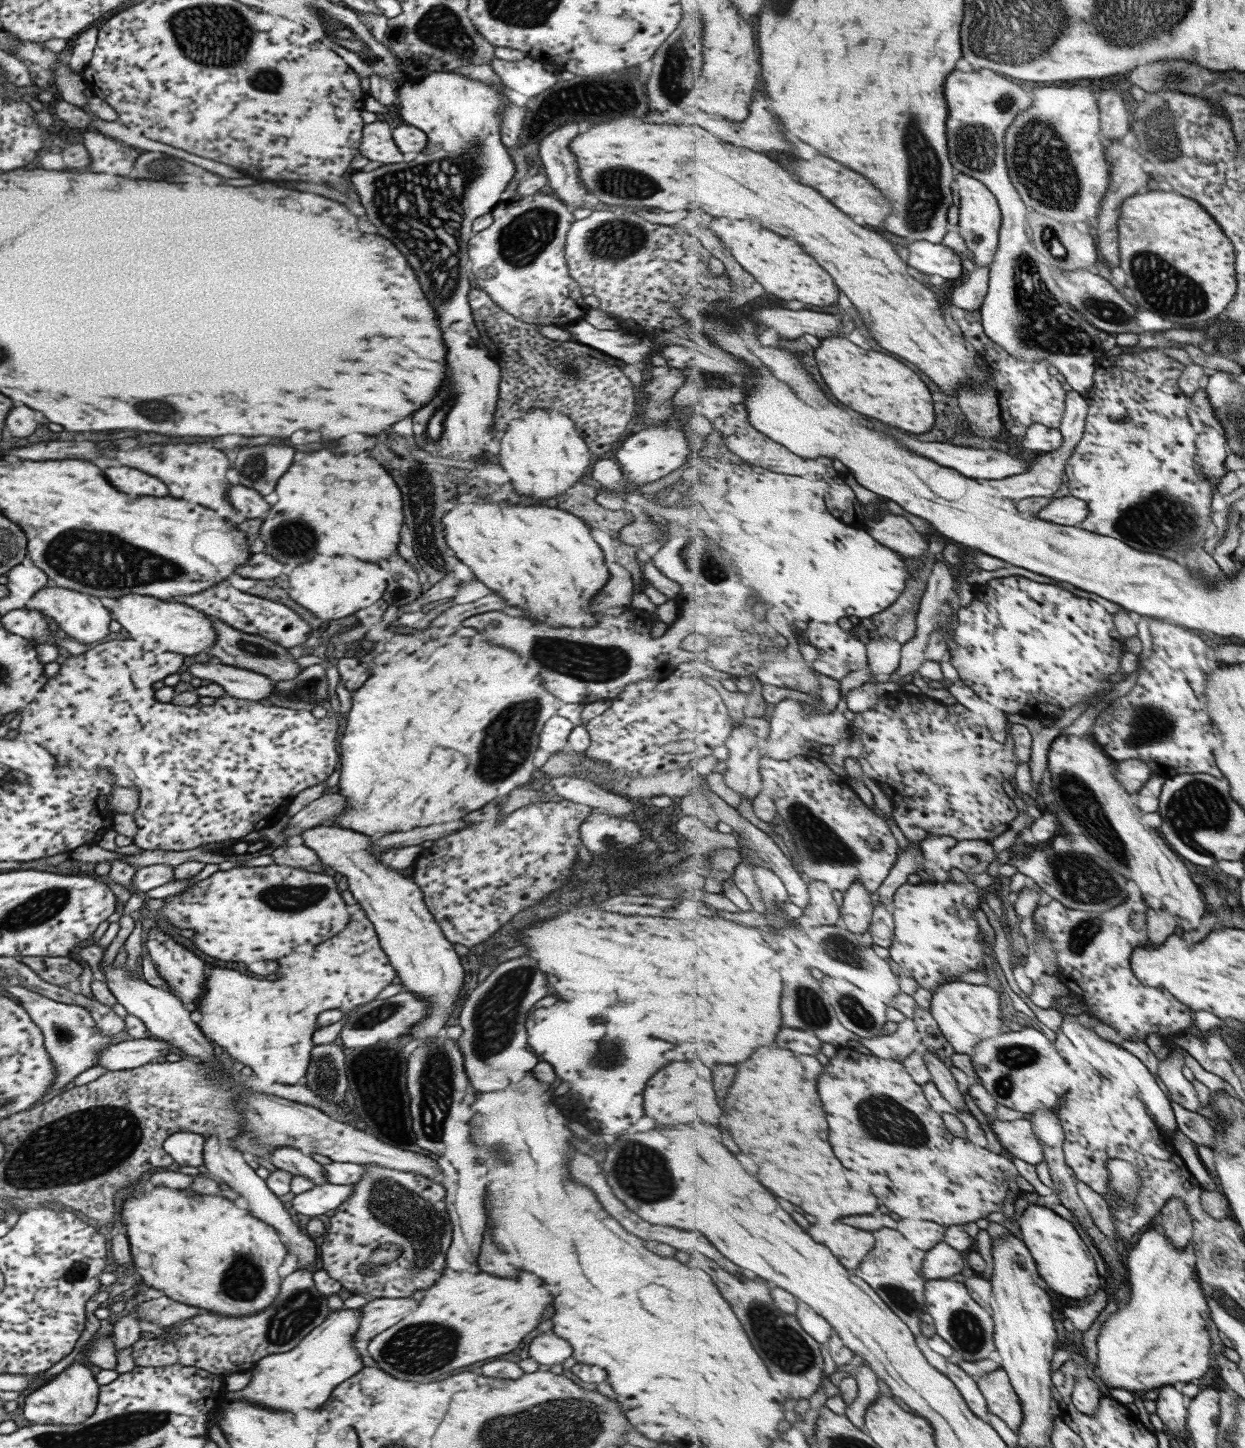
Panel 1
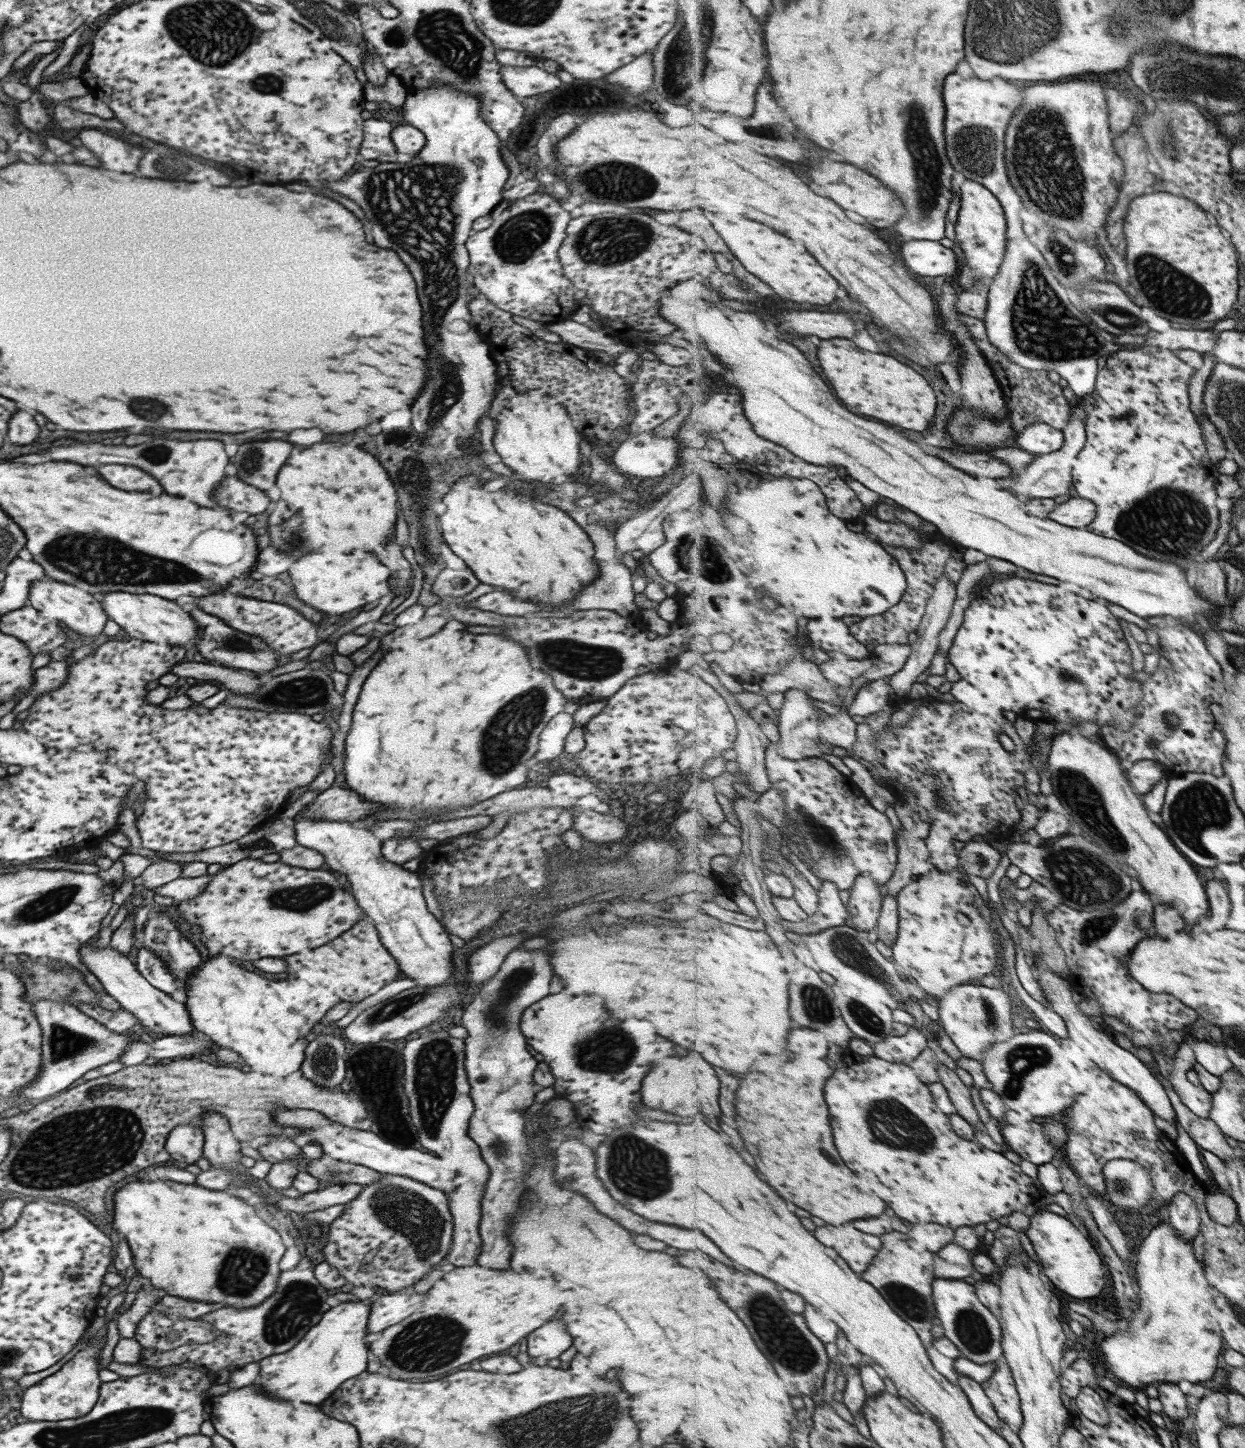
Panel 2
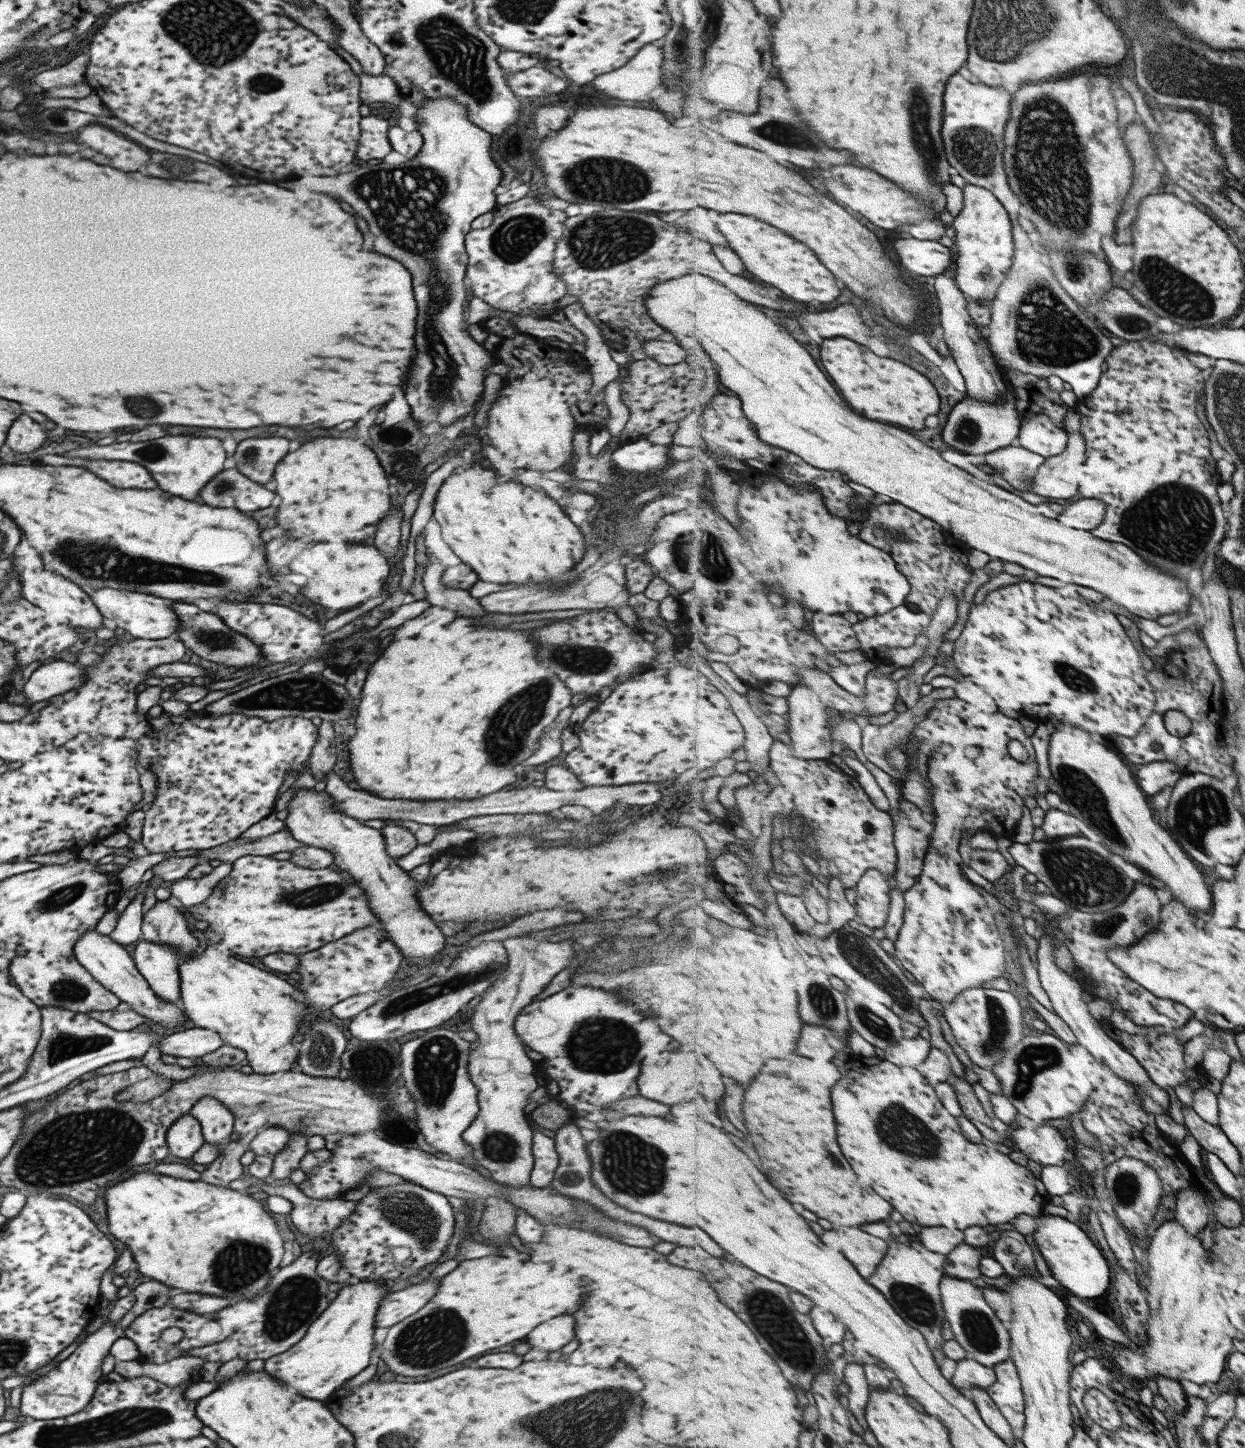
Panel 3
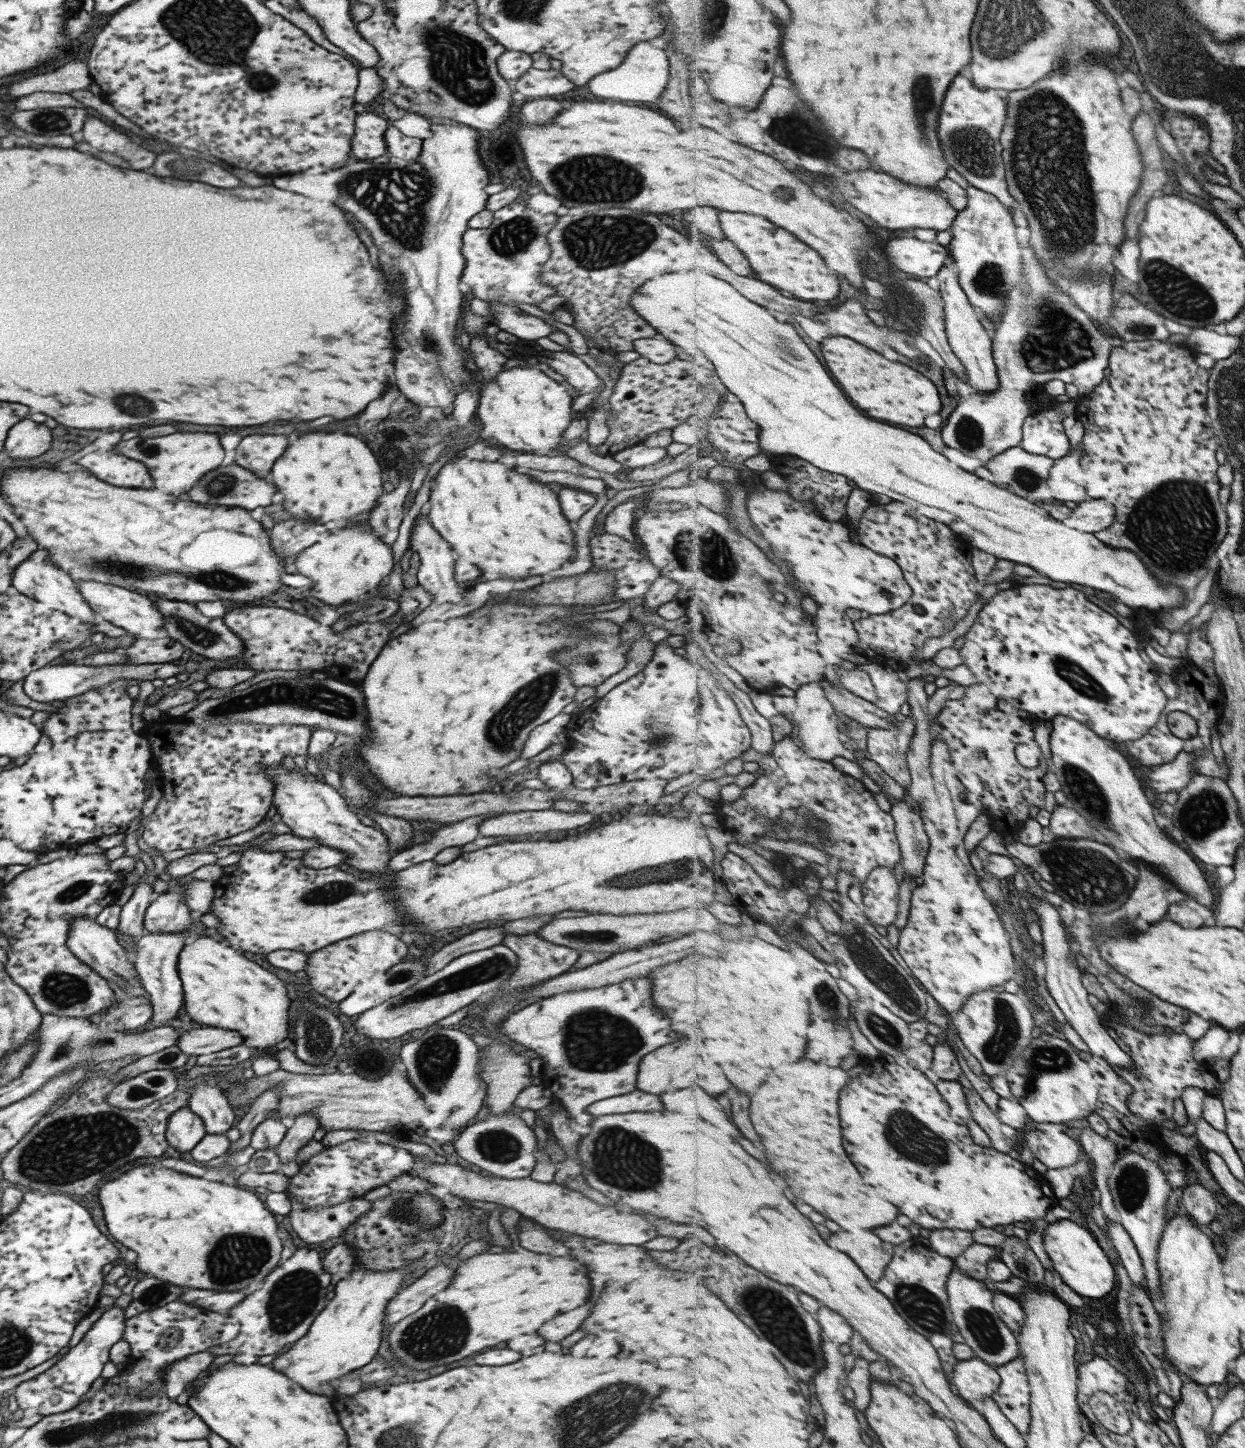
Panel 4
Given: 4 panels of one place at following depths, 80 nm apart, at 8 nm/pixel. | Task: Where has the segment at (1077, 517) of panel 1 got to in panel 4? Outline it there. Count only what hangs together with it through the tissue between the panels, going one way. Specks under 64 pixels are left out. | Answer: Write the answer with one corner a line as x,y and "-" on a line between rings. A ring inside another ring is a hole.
1091,499
1078,503
1065,523
1081,532
1099,533
1115,523
1116,508
1105,499

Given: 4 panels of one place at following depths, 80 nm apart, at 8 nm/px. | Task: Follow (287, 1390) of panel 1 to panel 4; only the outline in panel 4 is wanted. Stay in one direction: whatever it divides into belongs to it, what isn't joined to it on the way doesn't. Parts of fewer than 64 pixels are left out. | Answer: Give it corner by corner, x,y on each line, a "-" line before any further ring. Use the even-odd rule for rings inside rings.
415,1260
415,1265
405,1265
405,1266
404,1266
404,1267
401,1267
401,1268
400,1268
400,1269
389,1269
389,1270
386,1270
386,1271
372,1271
372,1270
371,1270
371,1269
368,1269
368,1268
365,1268
365,1267
358,1267
358,1266
357,1266
357,1265
355,1265
355,1266
354,1266
354,1267
353,1267
353,1266
352,1266
352,1269
351,1269
351,1272
348,1272
348,1274
347,1274
347,1276
345,1276
345,1277
343,1277
343,1278
340,1278
340,1277
337,1277
337,1278
334,1278
334,1281
333,1281
333,1282
332,1282
332,1291
333,1291
333,1292
334,1292
334,1296
333,1296
333,1297
332,1297
332,1298
331,1298
331,1299
330,1299
330,1300
328,1300
328,1301
327,1301
327,1304
326,1304
326,1305
325,1305
325,1306
324,1306
324,1307
323,1307
323,1308
322,1308
322,1309
321,1309
321,1312
319,1312
319,1314
317,1314
317,1316
315,1316
315,1318
314,1318
314,1319
313,1319
313,1320
312,1320
312,1323
311,1323
311,1324
310,1324
310,1325
309,1325
309,1328
308,1328
308,1329
307,1329
307,1330
306,1330
306,1331
305,1331
305,1334
304,1334
304,1335
303,1335
303,1336
302,1336
302,1337
301,1337
301,1338
299,1338
299,1340
296,1340
296,1341
295,1341
295,1342
294,1342
294,1343
293,1343
293,1345
292,1345
292,1346
291,1346
291,1347
290,1347
290,1348
289,1348
289,1349
288,1349
288,1350
287,1350
287,1351
286,1351
286,1352
285,1352
285,1353
281,1353
281,1354
280,1354
280,1355
277,1355
277,1357
275,1357
275,1358
274,1358
274,1359
273,1359
273,1360
272,1360
272,1362
271,1362
271,1364
272,1364
272,1367
273,1367
273,1370
276,1370
276,1371
277,1371
277,1372
280,1372
280,1373
281,1373
281,1374
282,1374
282,1375
283,1375
283,1376
285,1376
285,1377
287,1377
287,1378
288,1378
288,1379
289,1379
289,1380
290,1380
290,1381
293,1381
293,1382
294,1382
294,1383
295,1383
295,1384
298,1384
298,1385
299,1385
299,1386
300,1386
300,1387
301,1387
301,1388
304,1388
304,1389
305,1389
305,1390
308,1390
308,1391
309,1391
309,1392
312,1392
312,1393
313,1393
313,1394
320,1394
320,1395
323,1395
323,1396
326,1396
326,1397
330,1397
330,1398
331,1398
331,1397
332,1397
332,1395
333,1395
333,1394
334,1394
334,1392
335,1392
335,1387
333,1387
333,1384
336,1384
336,1383
337,1383
337,1380
338,1380
338,1379
339,1379
339,1378
342,1378
342,1376
343,1376
343,1375
347,1375
347,1374
349,1374
349,1373
350,1373
350,1372
351,1372
351,1371
357,1371
357,1370
358,1370
358,1368
361,1368
361,1367
362,1367
362,1366
365,1366
365,1365
366,1365
366,1364
367,1364
367,1363
368,1363
368,1362
371,1362
371,1359
372,1359
372,1358
373,1358
373,1357
374,1357
374,1356
375,1356
375,1355
376,1355
376,1352
377,1352
377,1348
379,1348
379,1342
381,1342
381,1335
382,1335
382,1334
384,1334
384,1332
383,1332
383,1330
382,1330
382,1326
383,1326
383,1325
384,1325
384,1314
385,1314
385,1306
386,1306
386,1305
387,1305
387,1304
388,1304
388,1302
389,1302
389,1301
390,1301
390,1300
391,1300
391,1299
392,1299
392,1298
393,1298
393,1296
395,1296
395,1293
396,1293
396,1292
397,1292
397,1291
399,1291
399,1290
400,1290
400,1288
401,1288
401,1282
403,1282
403,1276
407,1276
407,1274
411,1274
411,1272
413,1272
413,1270
414,1270
414,1267
415,1267
415,1266
416,1266
416,1264
417,1264
417,1262
418,1262
418,1261
417,1261
417,1260

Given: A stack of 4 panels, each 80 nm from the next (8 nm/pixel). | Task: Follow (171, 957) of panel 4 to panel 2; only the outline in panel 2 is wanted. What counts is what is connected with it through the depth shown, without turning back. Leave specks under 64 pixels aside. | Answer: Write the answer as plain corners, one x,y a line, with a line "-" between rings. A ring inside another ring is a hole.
143,947
139,948
135,960
137,960
134,965
137,973
153,988
169,995
176,989
173,976
167,974
169,973
167,966
157,956
153,956
151,950

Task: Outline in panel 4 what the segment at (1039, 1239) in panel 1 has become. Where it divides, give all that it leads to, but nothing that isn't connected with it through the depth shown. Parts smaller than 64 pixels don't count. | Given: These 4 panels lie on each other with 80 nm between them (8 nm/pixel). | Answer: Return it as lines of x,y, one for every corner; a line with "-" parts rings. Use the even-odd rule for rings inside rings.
1061,1220
1047,1226
1045,1248
1063,1282
1081,1296
1089,1298
1107,1296
1117,1284
1117,1274
1106,1249
1101,1248
1098,1237
1089,1228
1083,1228
1071,1220

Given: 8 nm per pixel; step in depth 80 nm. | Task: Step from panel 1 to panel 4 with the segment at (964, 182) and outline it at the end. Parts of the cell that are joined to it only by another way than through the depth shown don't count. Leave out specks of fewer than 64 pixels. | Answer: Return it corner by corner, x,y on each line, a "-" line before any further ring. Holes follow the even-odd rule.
970,185
967,205
960,211
952,228
953,239
948,247
952,263
958,266
959,280
971,304
980,308
997,324
1006,311
1006,300
1012,288
1024,284
1022,245
1017,238
1017,226
1009,207
998,196

